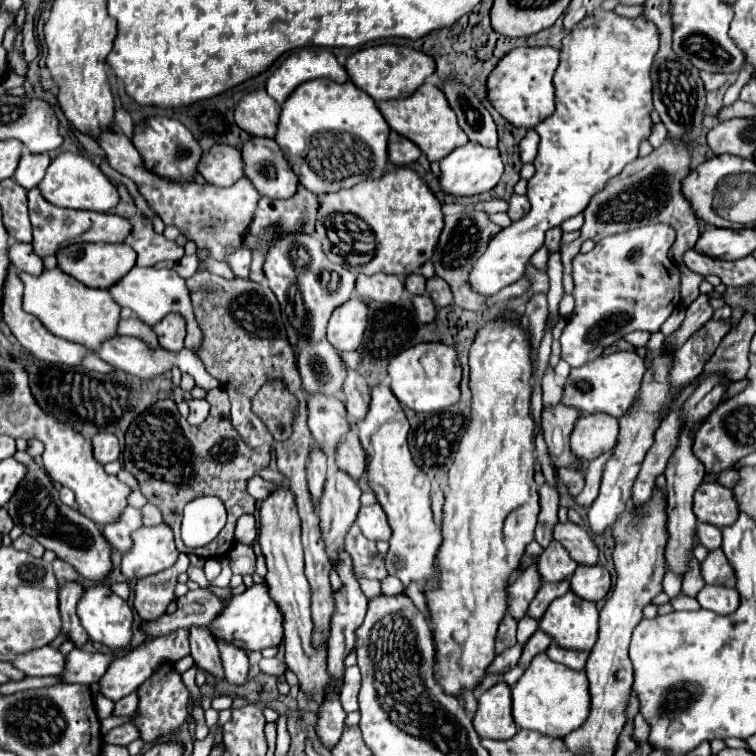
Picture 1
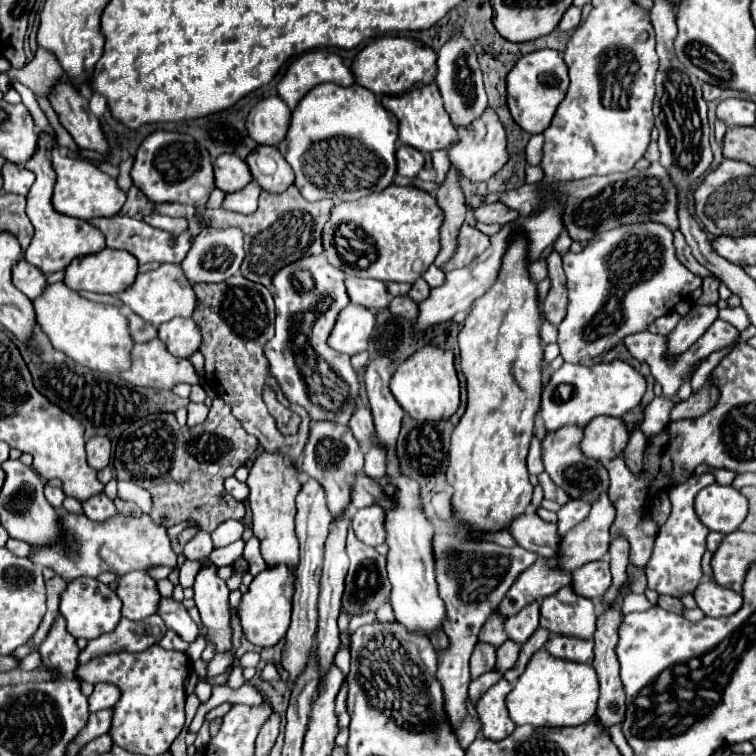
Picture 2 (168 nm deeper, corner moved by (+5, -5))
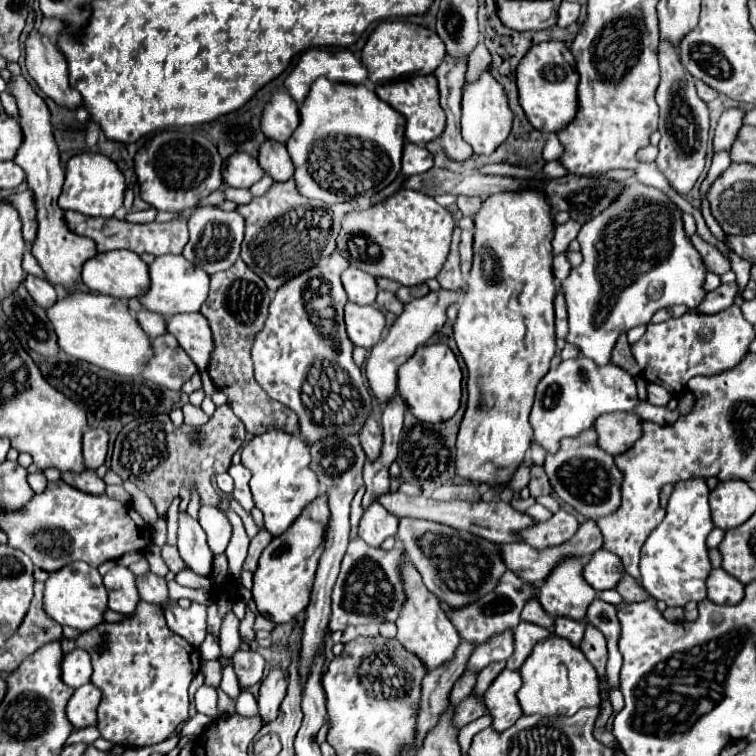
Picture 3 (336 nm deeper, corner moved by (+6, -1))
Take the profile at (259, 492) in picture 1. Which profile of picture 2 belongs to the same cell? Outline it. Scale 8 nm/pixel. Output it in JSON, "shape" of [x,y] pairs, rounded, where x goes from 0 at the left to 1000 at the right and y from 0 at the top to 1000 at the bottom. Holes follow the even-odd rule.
{"shape":[[[303,631],[303,634],[298,636],[298,647],[300,647],[313,663],[324,663],[324,660],[327,660],[327,642],[319,639],[319,636],[313,636],[311,631]]]}

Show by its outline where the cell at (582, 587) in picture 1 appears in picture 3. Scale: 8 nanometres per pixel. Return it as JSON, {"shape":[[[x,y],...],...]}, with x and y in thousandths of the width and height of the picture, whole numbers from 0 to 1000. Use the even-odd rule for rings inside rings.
{"shape":[[[791,726],[772,750],[772,766],[788,782],[812,779],[823,763],[825,763],[825,750],[820,739],[799,726]]]}

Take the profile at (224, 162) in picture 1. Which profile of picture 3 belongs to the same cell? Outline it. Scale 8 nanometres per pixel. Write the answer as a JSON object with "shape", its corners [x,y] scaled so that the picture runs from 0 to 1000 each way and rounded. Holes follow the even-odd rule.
{"shape":[[[315,200],[307,202],[294,224],[294,237],[304,247],[333,247],[349,231],[339,208]]]}

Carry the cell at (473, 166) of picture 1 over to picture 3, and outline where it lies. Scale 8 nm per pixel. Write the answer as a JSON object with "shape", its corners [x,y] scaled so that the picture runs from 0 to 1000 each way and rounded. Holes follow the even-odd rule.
{"shape":[[[648,86],[624,110],[614,110],[611,118],[611,181],[624,192],[627,202],[648,205],[661,189],[669,187],[677,171],[677,147],[672,142],[672,126],[667,115],[648,99]]]}

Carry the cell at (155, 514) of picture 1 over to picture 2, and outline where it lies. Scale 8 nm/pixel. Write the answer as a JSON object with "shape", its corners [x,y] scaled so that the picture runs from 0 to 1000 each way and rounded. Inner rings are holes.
{"shape":[[[152,660],[152,668],[155,668],[157,679],[160,679],[160,681],[165,681],[165,684],[187,684],[187,681],[189,681],[189,679],[187,679],[187,673],[184,673],[179,665]]]}

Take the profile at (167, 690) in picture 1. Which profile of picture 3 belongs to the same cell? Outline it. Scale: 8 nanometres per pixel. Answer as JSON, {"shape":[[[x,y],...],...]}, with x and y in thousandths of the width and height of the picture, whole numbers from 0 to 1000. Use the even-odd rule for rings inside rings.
{"shape":[[[183,795],[183,803],[175,813],[156,824],[132,824],[124,835],[108,835],[101,845],[79,845],[82,858],[114,858],[122,872],[122,898],[132,914],[135,925],[130,933],[130,967],[138,978],[161,988],[190,988],[220,980],[238,956],[246,956],[249,948],[249,906],[265,885],[265,864],[246,845],[222,832],[214,813],[214,803],[206,798]]]}

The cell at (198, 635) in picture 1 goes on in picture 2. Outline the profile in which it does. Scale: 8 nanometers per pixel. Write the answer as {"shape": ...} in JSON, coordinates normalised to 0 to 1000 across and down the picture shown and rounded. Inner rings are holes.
{"shape":[[[213,792],[213,798],[210,798],[210,808],[208,808],[210,813],[213,813],[213,819],[218,821],[218,827],[224,829],[224,832],[229,832],[239,845],[245,845],[247,851],[255,851],[261,843],[263,843],[263,837],[266,837],[266,832],[263,832],[263,827],[250,816],[250,811],[247,811],[247,806],[242,803],[242,798],[234,798],[234,795],[229,795],[229,792]]]}

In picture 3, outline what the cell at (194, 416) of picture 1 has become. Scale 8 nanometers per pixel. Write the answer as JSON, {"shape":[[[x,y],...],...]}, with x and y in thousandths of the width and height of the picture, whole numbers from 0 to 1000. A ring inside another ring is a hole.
{"shape":[[[251,533],[241,536],[241,544],[243,544],[243,560],[246,560],[246,562],[267,565],[267,562],[275,557],[275,549],[272,549],[265,538],[257,538],[257,536],[251,536]]]}

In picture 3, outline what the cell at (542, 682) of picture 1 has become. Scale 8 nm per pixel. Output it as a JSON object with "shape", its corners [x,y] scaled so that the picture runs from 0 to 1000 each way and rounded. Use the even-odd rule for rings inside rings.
{"shape":[[[728,840],[725,845],[714,848],[688,882],[688,893],[693,903],[685,914],[685,927],[693,946],[759,946],[772,935],[794,933],[791,893],[770,861],[751,845]]]}

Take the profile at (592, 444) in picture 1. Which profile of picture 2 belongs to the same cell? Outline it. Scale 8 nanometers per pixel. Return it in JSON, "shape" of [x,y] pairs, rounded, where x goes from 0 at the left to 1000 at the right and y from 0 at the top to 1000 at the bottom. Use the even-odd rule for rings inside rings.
{"shape":[[[792,552],[782,554],[782,560],[776,560],[776,565],[771,567],[769,597],[782,607],[803,612],[821,602],[829,583],[829,567],[821,554]]]}

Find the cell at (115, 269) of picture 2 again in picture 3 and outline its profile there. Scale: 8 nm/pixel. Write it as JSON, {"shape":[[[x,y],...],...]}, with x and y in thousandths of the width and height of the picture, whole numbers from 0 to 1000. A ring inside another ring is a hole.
{"shape":[[[172,332],[127,337],[111,351],[108,372],[122,385],[153,396],[188,393],[198,382],[196,351]]]}

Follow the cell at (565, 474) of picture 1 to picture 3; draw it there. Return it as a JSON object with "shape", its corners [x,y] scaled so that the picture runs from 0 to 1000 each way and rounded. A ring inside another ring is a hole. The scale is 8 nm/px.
{"shape":[[[712,615],[701,618],[698,647],[701,647],[704,657],[714,657],[714,655],[728,655],[730,652],[730,644],[728,644],[725,631],[722,631],[722,626],[720,626],[717,618],[712,618]]]}

